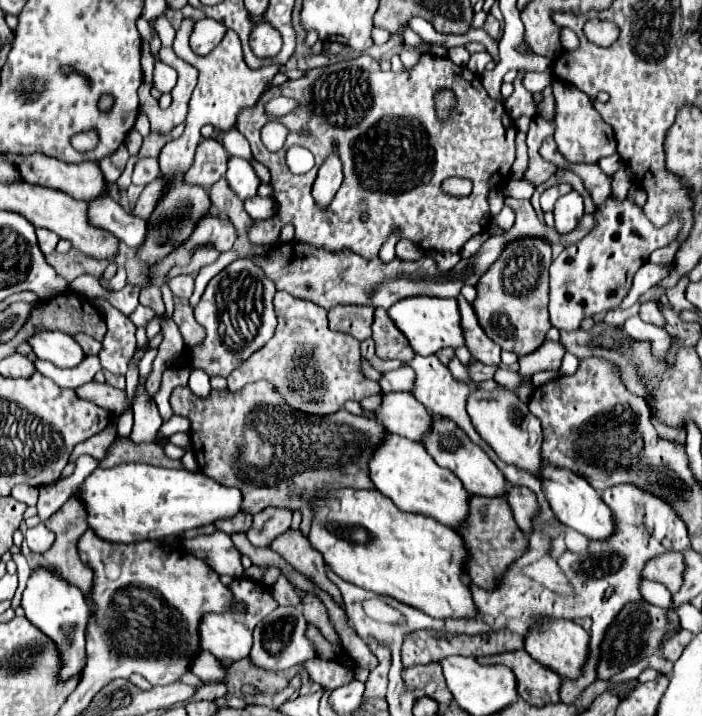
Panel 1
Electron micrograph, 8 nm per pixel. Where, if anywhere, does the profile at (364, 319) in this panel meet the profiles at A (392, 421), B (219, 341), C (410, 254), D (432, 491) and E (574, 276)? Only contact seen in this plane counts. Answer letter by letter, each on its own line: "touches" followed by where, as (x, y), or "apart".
A: apart
B: apart
C: apart
D: apart
E: apart

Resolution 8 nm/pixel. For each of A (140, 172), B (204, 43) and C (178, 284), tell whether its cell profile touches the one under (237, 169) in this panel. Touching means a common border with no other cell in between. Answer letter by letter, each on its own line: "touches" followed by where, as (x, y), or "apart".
A: apart
B: apart
C: apart

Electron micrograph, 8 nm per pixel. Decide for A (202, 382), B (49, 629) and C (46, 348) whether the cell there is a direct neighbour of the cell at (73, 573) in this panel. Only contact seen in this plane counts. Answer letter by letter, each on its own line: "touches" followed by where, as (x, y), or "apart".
A: apart
B: touches (75, 587)
C: apart

